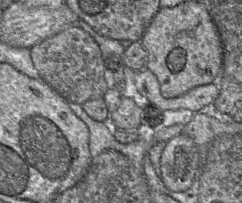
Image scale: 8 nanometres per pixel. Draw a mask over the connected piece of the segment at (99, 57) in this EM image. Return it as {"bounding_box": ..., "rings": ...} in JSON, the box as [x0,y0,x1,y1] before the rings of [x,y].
{"bounding_box":[30,26,109,104],"rings":[[[79,26],[67,28],[30,48],[31,59],[43,80],[68,103],[83,104],[103,98],[109,87],[105,79],[105,61],[99,45]]]}

